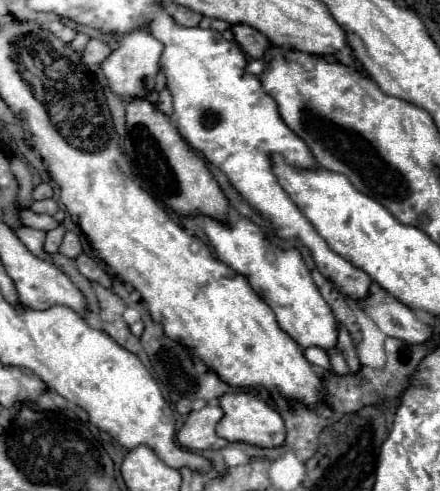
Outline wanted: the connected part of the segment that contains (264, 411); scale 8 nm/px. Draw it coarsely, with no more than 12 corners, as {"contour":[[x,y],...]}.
{"contour":[[247,391],[219,399],[217,435],[259,447],[285,441],[273,407]]}

